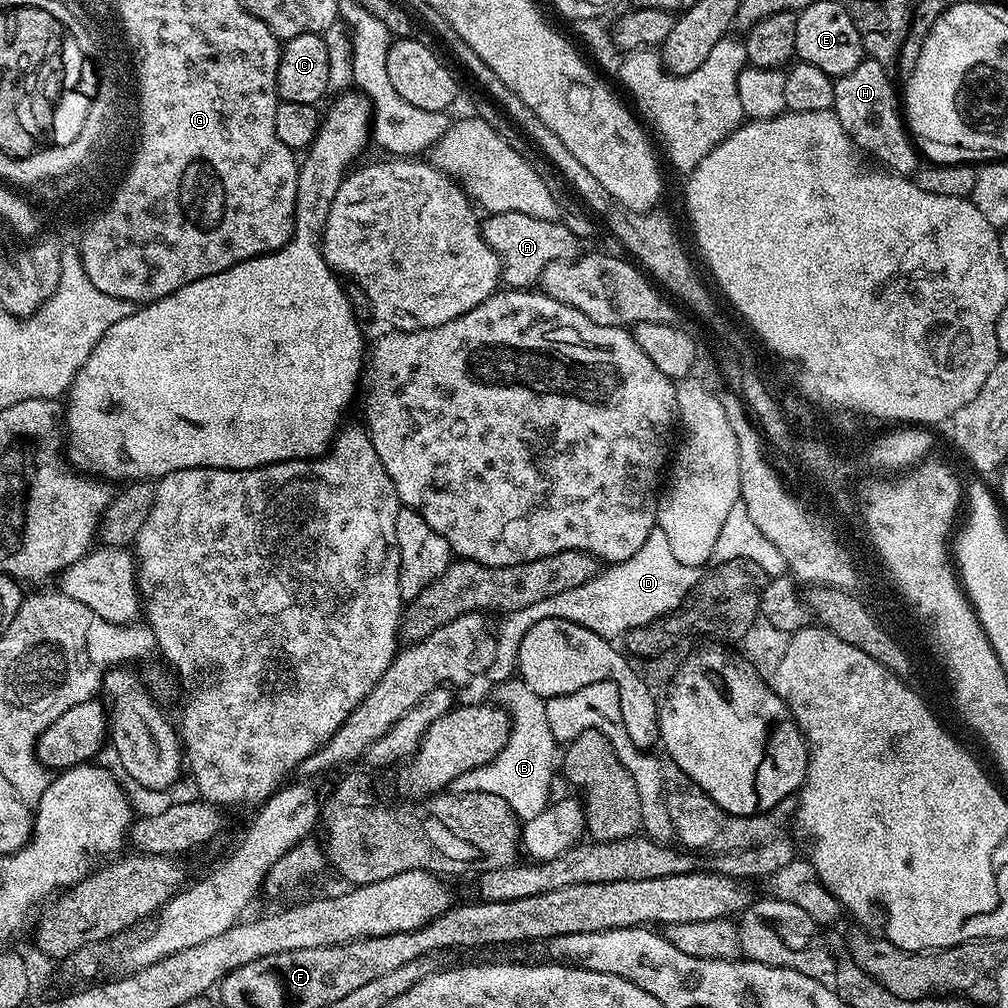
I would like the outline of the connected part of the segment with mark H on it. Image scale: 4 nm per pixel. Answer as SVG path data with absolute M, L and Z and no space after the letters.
M865 58L858 66L854 66L854 70L850 70L850 74L835 77L832 108L838 122L842 122L844 133L857 148L867 155L869 152L877 160L873 161L887 171L911 177L918 167L918 148L910 139L910 132L898 103L898 92L897 89L896 92L892 89L888 71L885 65Z

